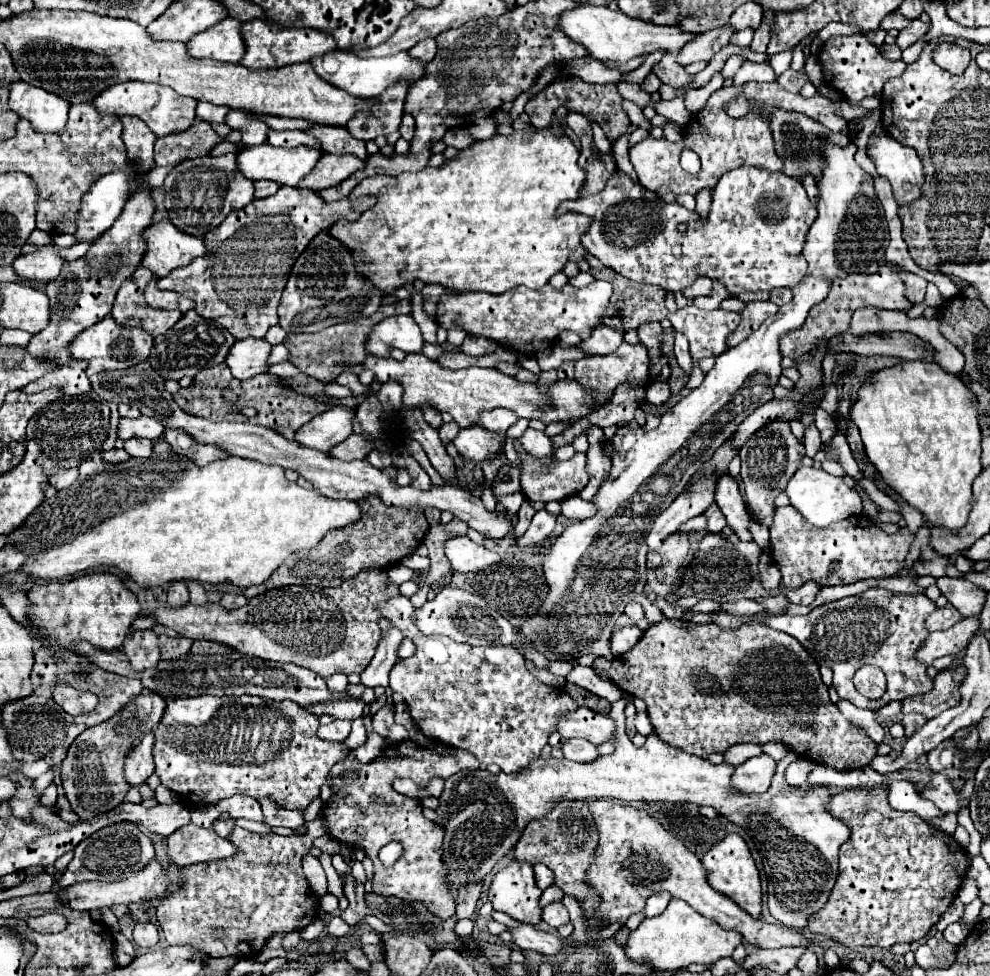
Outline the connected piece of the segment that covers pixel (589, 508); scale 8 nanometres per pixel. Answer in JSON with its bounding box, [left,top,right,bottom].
[562,495,594,521]

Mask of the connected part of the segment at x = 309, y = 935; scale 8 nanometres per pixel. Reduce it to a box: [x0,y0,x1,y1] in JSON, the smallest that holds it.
[302,919,324,941]

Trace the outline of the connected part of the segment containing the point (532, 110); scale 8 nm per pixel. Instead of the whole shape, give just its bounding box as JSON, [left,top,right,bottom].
[526,77,630,143]

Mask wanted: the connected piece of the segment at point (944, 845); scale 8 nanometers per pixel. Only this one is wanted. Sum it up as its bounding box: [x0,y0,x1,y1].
[808,787,968,951]

